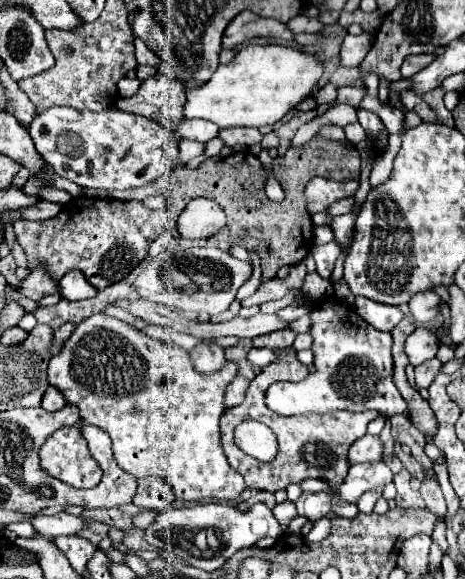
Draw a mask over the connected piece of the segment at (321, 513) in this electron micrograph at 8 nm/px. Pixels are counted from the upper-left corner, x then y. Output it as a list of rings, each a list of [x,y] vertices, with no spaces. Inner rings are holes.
[[[302,493],[300,499],[296,501],[296,507],[298,507],[298,515],[308,517],[312,523],[332,513],[330,499],[324,493]]]

